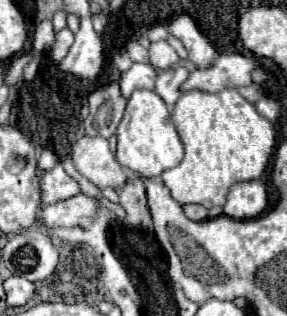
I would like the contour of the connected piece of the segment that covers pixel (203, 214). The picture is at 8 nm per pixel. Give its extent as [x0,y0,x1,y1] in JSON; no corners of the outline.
[182,205,208,221]

